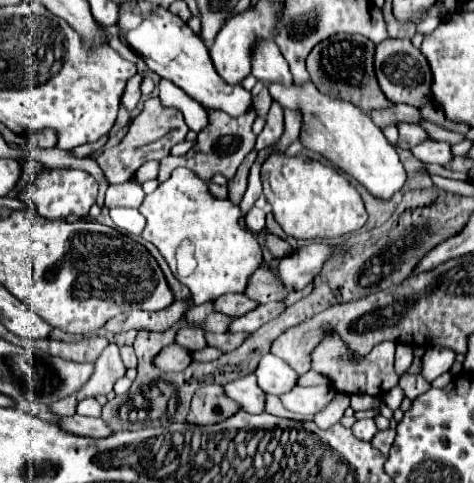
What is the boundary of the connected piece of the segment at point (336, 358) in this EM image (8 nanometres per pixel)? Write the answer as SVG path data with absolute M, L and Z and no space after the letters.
M329 333L311 353L311 369L321 373L323 377L329 379L329 385L337 393L347 393L347 395L357 395L357 393L367 393L367 395L383 395L389 389L393 389L399 381L397 373L393 371L393 355L395 355L395 343L385 341L377 343L371 353L363 357L353 357L353 351L347 347L347 343L339 337L339 333Z

